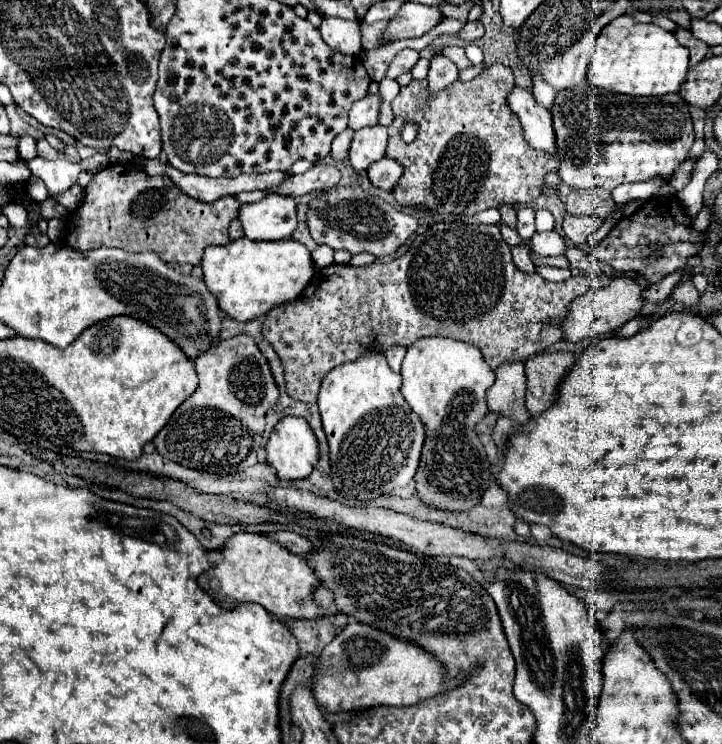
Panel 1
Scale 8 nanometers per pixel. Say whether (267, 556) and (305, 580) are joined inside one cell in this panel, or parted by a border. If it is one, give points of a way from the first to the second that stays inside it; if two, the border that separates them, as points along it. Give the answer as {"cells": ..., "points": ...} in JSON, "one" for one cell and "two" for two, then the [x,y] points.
{"cells":"one","points":[[290,564]]}

